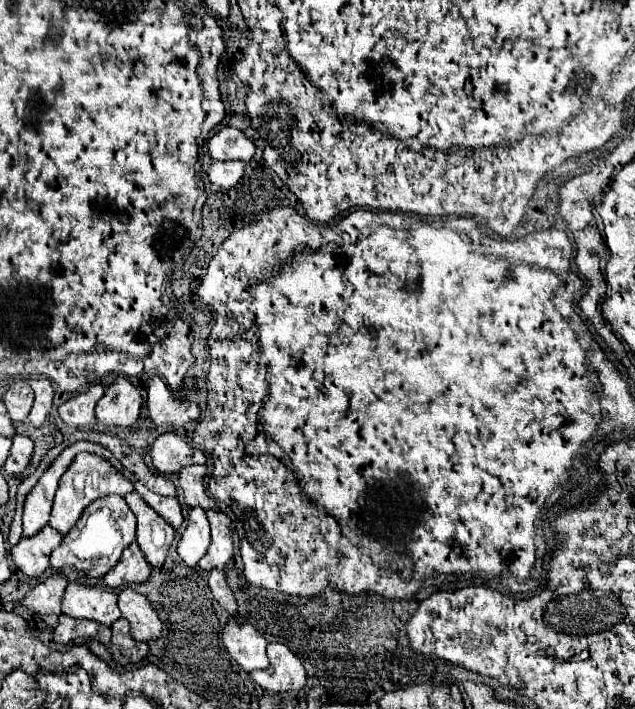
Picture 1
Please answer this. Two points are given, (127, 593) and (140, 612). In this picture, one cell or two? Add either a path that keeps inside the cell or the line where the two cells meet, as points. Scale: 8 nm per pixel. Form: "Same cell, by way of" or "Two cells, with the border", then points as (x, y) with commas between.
Same cell, by way of (139, 601)

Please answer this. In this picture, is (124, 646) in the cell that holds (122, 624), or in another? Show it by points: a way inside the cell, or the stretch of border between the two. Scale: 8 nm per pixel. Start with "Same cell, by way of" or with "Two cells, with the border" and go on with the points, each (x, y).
Same cell, by way of (118, 635)

